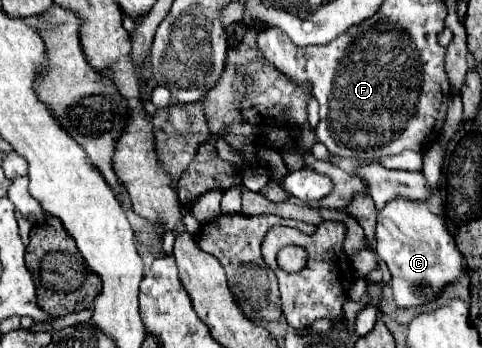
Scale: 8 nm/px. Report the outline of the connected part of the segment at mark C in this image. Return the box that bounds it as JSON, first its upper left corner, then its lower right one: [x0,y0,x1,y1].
[376,198,464,308]

